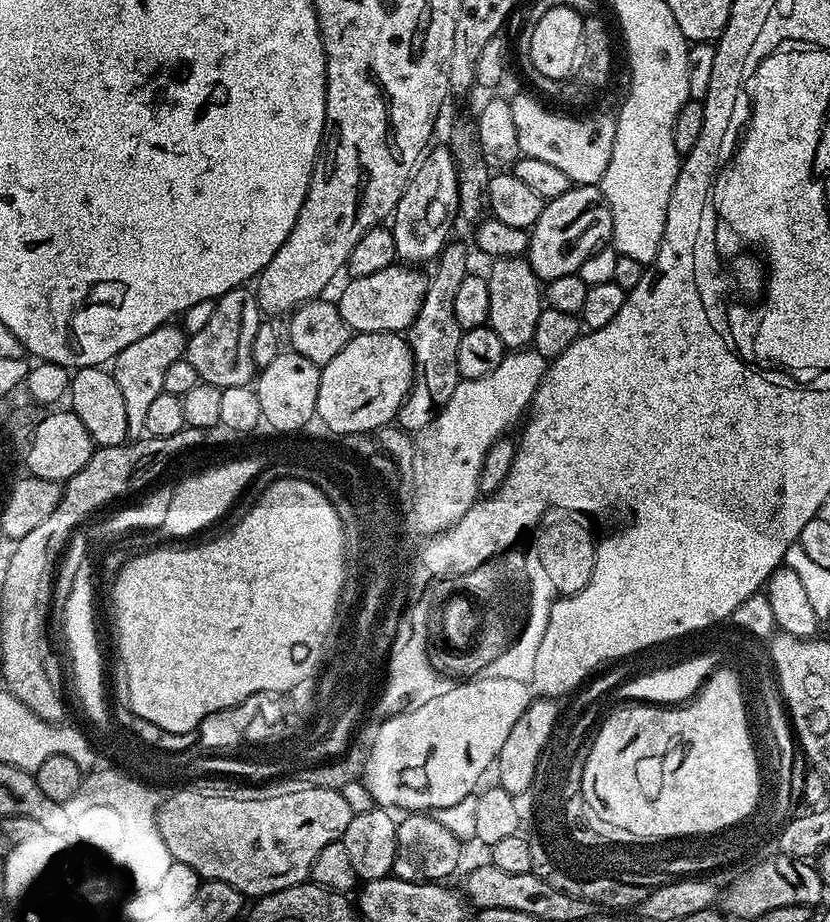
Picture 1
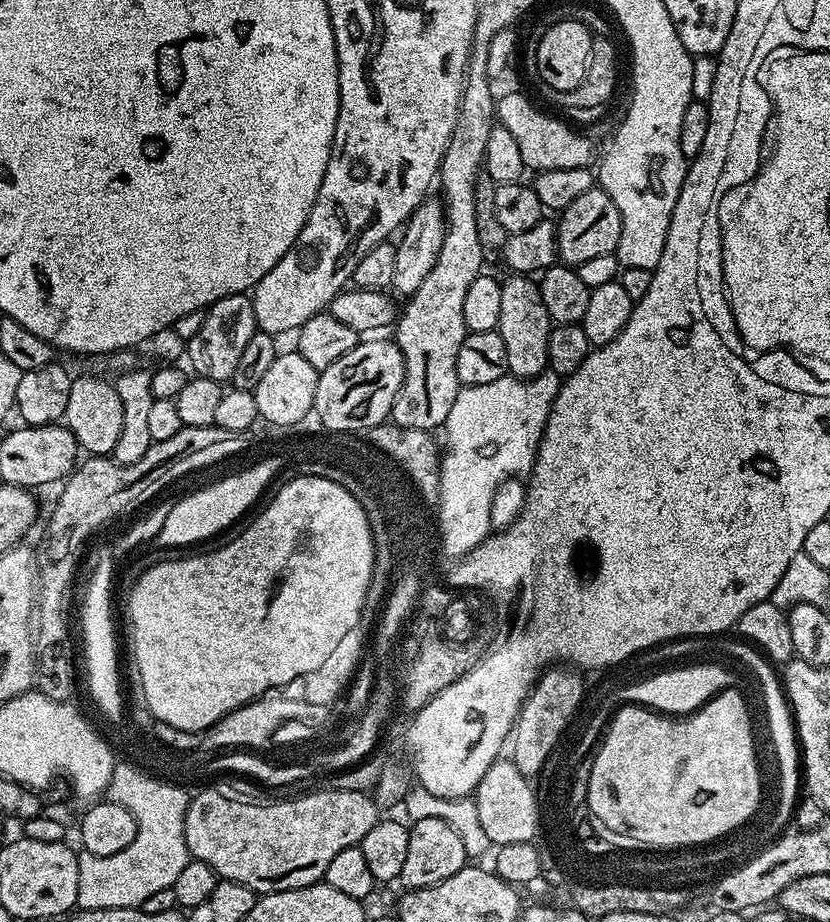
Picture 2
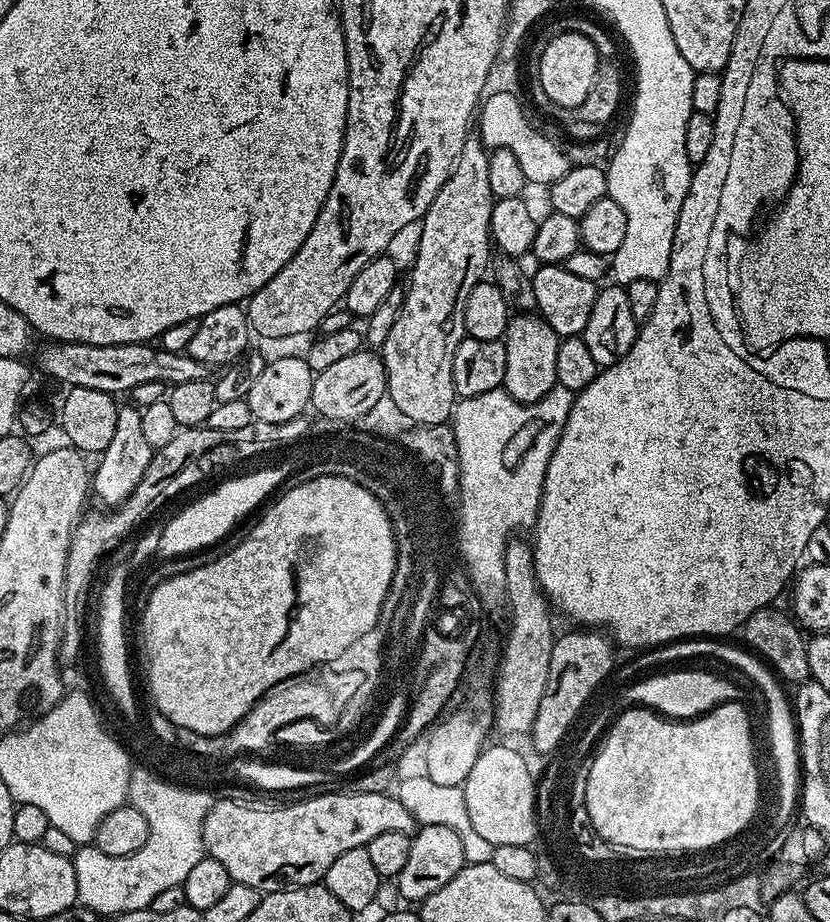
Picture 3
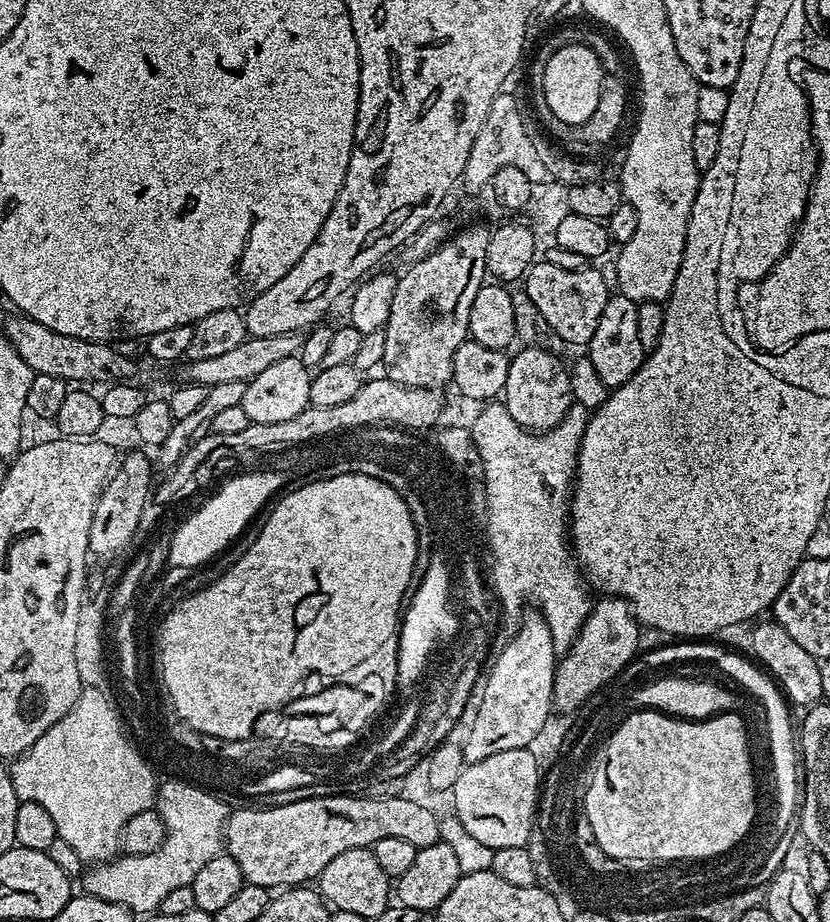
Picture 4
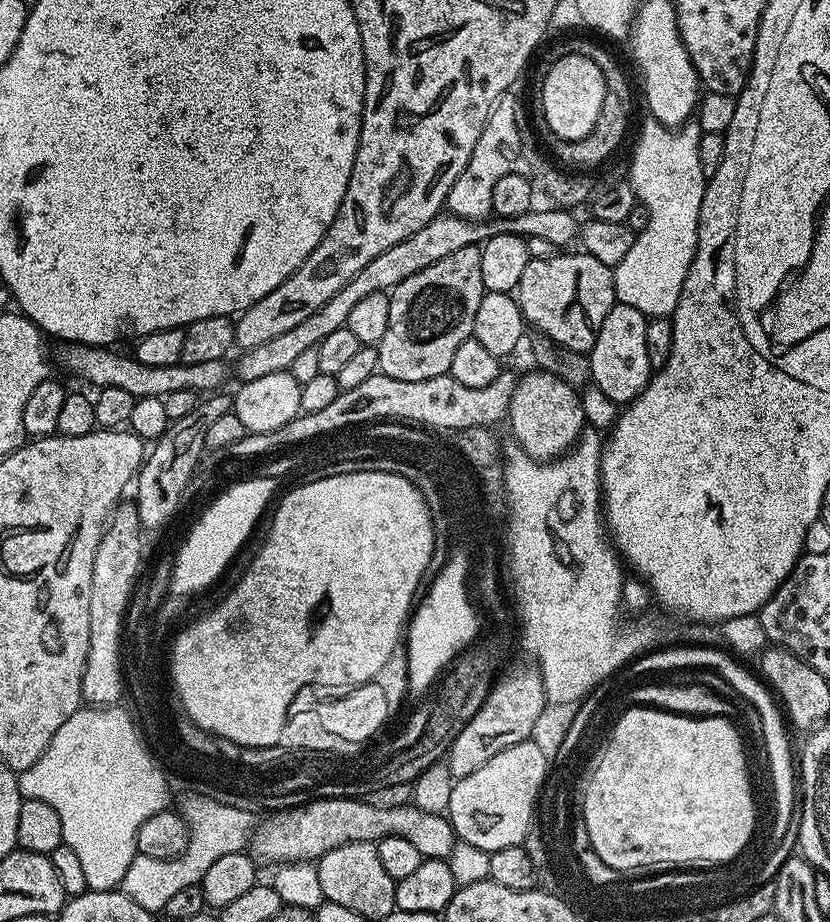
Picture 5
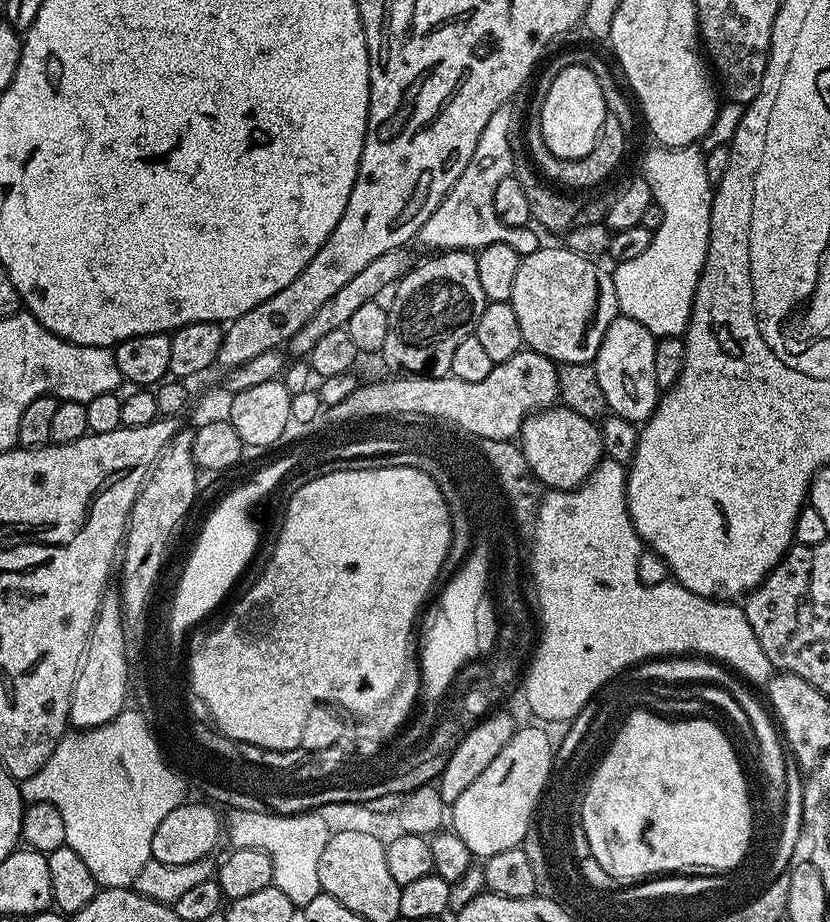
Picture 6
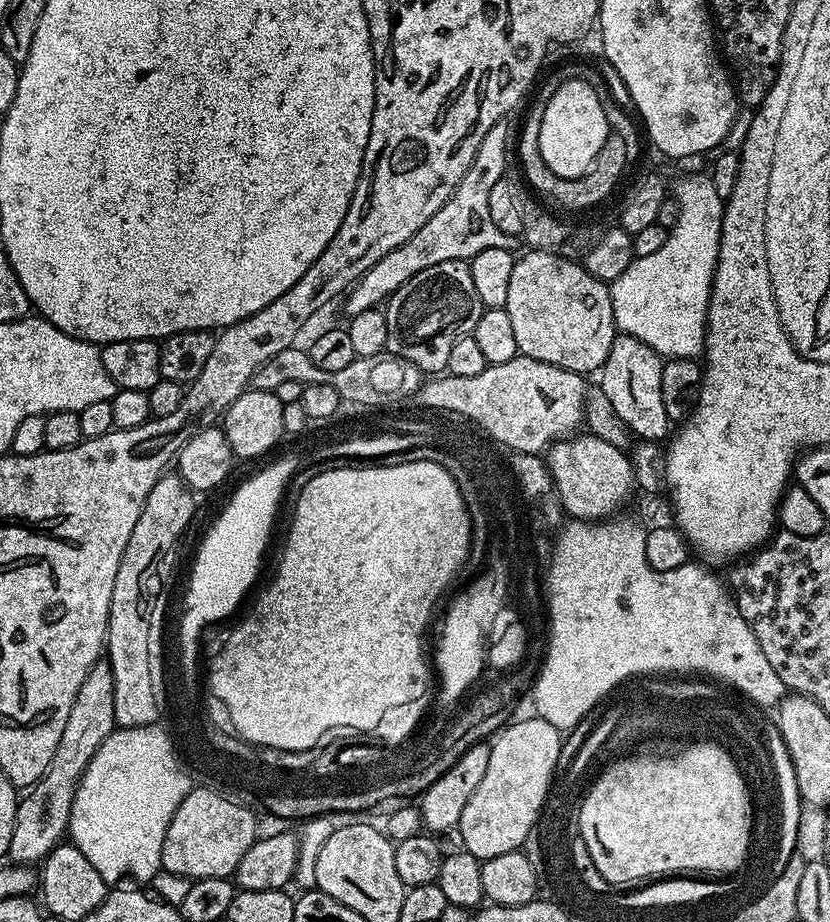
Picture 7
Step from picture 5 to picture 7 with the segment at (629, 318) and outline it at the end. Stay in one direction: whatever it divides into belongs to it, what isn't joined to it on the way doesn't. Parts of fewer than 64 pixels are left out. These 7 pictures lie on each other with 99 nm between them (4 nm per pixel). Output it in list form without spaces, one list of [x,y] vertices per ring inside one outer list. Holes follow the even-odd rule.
[[[620,334],[610,346],[610,354],[598,372],[598,387],[606,394],[606,398],[610,398],[614,411],[618,413],[618,418],[622,418],[622,422],[626,422],[628,431],[640,440],[660,442],[660,439],[663,441],[669,435],[670,421],[662,404],[661,391],[664,363],[653,348],[646,346],[646,342],[638,342],[638,338]]]

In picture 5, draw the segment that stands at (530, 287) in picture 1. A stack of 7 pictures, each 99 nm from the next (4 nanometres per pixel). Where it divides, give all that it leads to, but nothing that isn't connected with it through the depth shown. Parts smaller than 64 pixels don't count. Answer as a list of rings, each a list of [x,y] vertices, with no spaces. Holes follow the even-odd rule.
[[[531,370],[517,379],[516,389],[510,398],[506,424],[512,427],[515,443],[527,456],[547,462],[570,452],[580,433],[584,431],[584,415],[580,392],[571,388],[562,378],[549,372]]]

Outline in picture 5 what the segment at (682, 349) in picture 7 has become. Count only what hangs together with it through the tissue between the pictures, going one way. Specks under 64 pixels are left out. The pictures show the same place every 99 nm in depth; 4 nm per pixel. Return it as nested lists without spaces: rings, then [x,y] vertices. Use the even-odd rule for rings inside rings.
[[[649,119],[647,123],[640,128],[640,137],[637,138],[636,149],[632,152],[632,169],[629,170],[627,179],[636,192],[638,203],[646,206],[650,220],[646,222],[646,230],[636,233],[634,246],[630,246],[626,258],[616,264],[612,277],[619,303],[634,306],[634,310],[649,318],[668,318],[678,306],[682,282],[686,282],[690,262],[696,253],[698,214],[702,210],[706,183],[706,177],[702,174],[702,162],[698,158],[698,142],[702,133],[700,125],[695,122],[681,124],[679,128],[668,128],[654,119]]]

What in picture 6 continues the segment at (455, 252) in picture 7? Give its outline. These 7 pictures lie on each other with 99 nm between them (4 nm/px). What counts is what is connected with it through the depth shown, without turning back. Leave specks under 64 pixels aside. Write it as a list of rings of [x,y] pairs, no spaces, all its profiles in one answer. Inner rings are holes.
[[[511,103],[503,104],[490,114],[482,134],[478,134],[478,146],[474,146],[474,154],[470,154],[466,170],[462,170],[454,186],[450,186],[440,205],[424,217],[418,233],[422,247],[432,248],[428,250],[479,250],[491,244],[505,244],[514,246],[521,258],[534,254],[542,247],[539,231],[531,232],[528,226],[506,226],[498,214],[494,214],[492,205],[492,189],[502,182],[504,176],[512,175],[517,157],[517,149],[512,148],[512,107]]]

